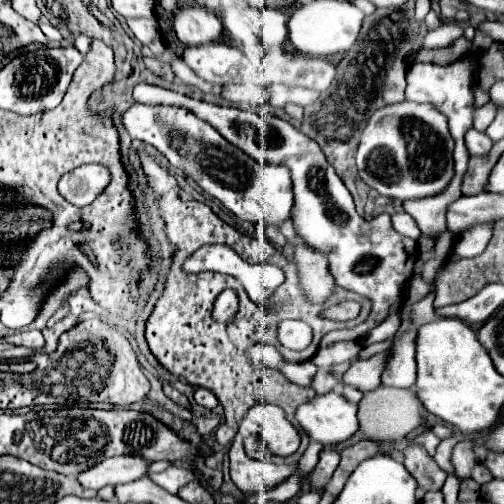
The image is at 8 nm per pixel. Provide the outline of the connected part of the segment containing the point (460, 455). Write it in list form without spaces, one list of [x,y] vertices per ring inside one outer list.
[[[463,440],[455,446],[455,452],[453,452],[453,464],[455,464],[455,470],[459,474],[459,478],[467,478],[471,476],[471,470],[473,466],[477,464],[475,460],[475,454],[473,454],[473,446],[469,440]]]

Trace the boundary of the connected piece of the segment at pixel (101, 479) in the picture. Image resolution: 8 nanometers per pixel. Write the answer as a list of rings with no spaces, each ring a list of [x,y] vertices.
[[[113,456],[105,458],[103,462],[95,464],[95,468],[89,468],[87,472],[81,472],[77,480],[91,490],[99,490],[107,484],[117,486],[125,482],[133,482],[137,478],[143,478],[151,466],[151,460],[141,458],[141,456]]]

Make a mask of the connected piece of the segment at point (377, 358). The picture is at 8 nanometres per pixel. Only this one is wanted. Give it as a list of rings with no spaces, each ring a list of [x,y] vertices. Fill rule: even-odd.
[[[381,352],[371,356],[369,360],[361,360],[355,362],[345,374],[343,374],[343,384],[351,384],[355,388],[359,388],[361,392],[369,392],[381,386],[381,374],[387,366],[389,360],[389,352]]]

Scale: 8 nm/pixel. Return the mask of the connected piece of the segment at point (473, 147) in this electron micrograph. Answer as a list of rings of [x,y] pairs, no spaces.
[[[471,128],[465,134],[465,146],[467,146],[467,150],[469,150],[471,156],[483,156],[483,154],[487,154],[491,150],[493,142],[487,138],[487,134]]]

